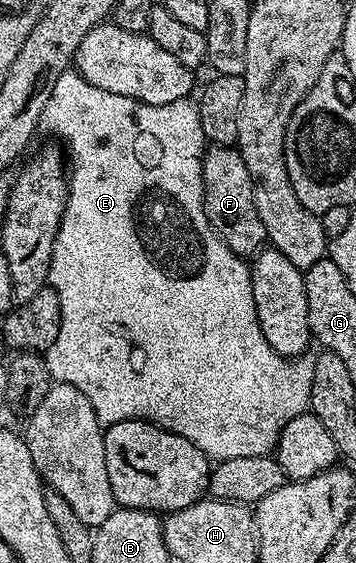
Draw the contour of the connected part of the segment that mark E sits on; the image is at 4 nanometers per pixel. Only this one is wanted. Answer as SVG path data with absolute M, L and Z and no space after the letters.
M72 68L58 76L58 84L54 84L54 92L50 92L50 100L40 117L40 124L45 131L48 129L50 133L57 134L68 145L72 166L70 162L70 173L67 175L68 199L48 269L48 286L58 296L60 305L60 327L58 340L50 344L43 360L49 379L53 383L61 382L78 388L78 392L90 400L90 408L94 408L98 420L105 427L122 420L152 422L178 436L186 436L186 440L190 440L190 444L194 444L194 448L201 450L213 463L238 460L238 456L271 455L275 451L276 441L280 439L280 433L290 424L290 420L309 409L314 361L308 356L284 358L274 352L274 348L266 344L266 336L262 336L254 308L249 263L241 255L226 248L226 244L212 231L206 220L202 180L206 139L202 132L199 105L192 104L189 110L188 105L187 101L183 101L151 106L130 96L102 92L102 88L94 88L94 84L87 82Z

